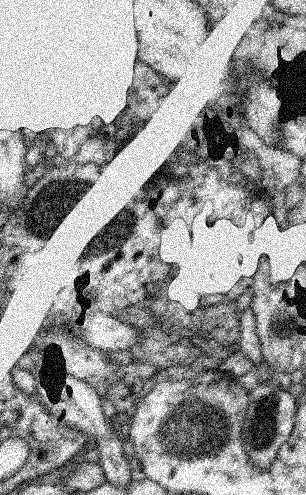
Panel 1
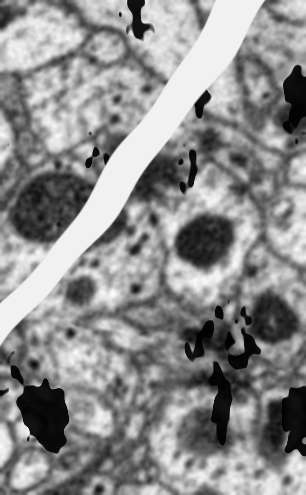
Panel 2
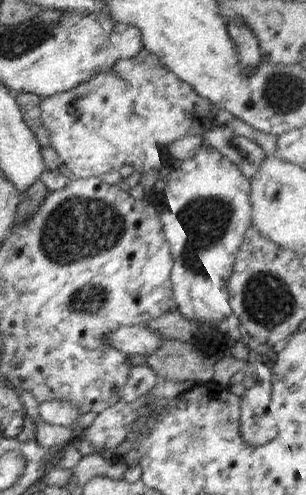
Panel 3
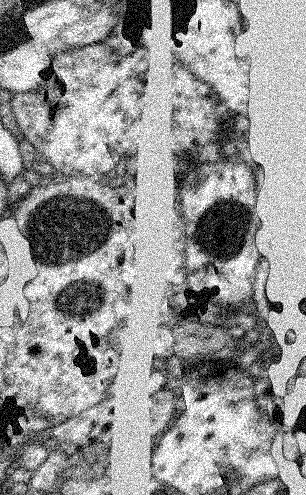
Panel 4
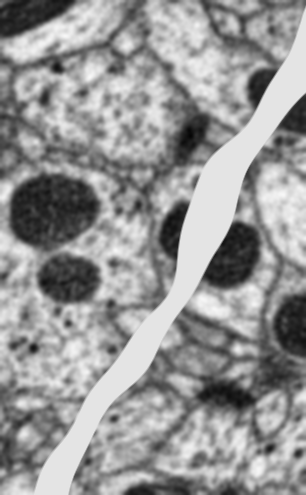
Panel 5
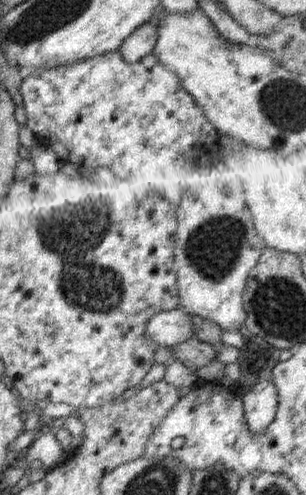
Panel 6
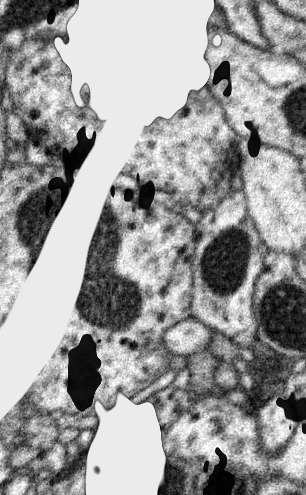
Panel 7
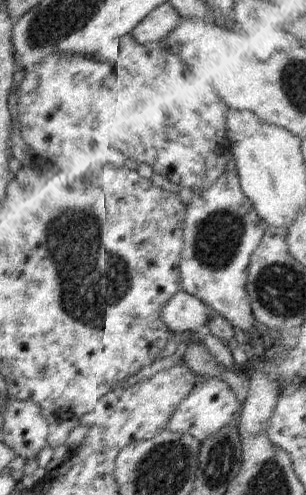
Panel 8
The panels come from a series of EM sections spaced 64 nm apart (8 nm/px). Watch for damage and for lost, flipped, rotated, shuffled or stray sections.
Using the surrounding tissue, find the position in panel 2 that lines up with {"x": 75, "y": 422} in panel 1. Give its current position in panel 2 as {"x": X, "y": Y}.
{"x": 96, "y": 432}

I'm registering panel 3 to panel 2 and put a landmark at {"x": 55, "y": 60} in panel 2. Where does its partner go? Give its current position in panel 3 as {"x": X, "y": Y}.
{"x": 80, "y": 83}

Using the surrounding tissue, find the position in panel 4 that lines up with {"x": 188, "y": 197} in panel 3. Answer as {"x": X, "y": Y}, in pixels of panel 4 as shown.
{"x": 210, "y": 199}

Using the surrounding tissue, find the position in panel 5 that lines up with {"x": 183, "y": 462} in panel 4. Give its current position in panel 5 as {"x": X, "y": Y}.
{"x": 194, "y": 465}

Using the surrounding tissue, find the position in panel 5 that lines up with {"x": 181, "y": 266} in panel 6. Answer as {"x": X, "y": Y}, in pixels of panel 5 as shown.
{"x": 162, "y": 260}

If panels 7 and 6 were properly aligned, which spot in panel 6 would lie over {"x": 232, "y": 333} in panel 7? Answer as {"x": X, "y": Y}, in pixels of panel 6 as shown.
{"x": 223, "y": 324}

